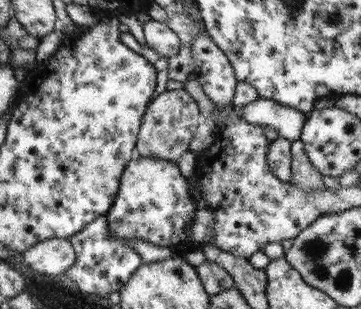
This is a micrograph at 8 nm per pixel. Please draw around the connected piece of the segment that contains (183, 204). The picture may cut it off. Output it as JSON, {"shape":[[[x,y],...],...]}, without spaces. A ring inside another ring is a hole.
{"shape":[[[134,154],[125,165],[119,188],[110,209],[105,213],[108,232],[133,249],[133,239],[170,248],[181,255],[186,250],[200,249],[188,238],[188,228],[197,211],[188,192],[188,180],[180,174],[175,162]]]}

